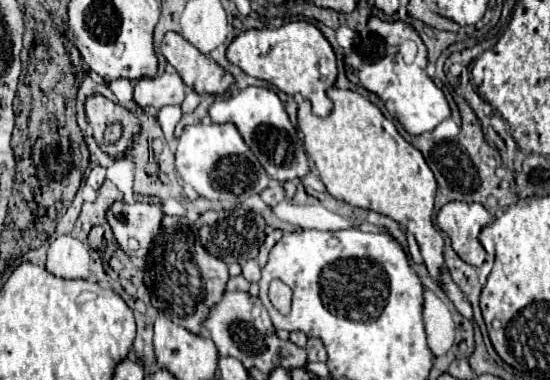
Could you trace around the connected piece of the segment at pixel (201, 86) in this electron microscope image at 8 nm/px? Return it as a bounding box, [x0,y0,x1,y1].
[160,32,234,94]

